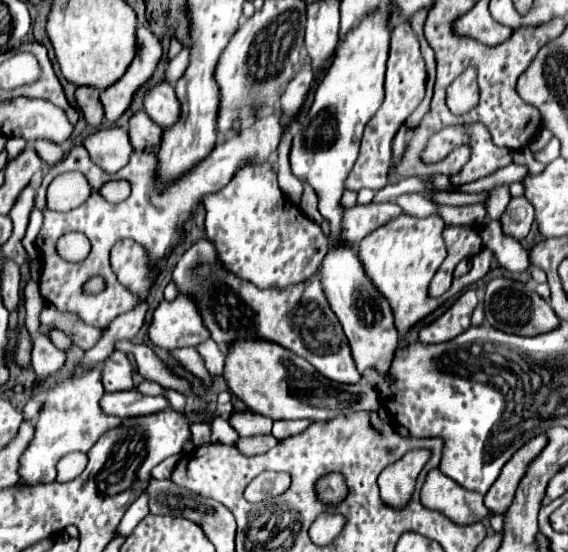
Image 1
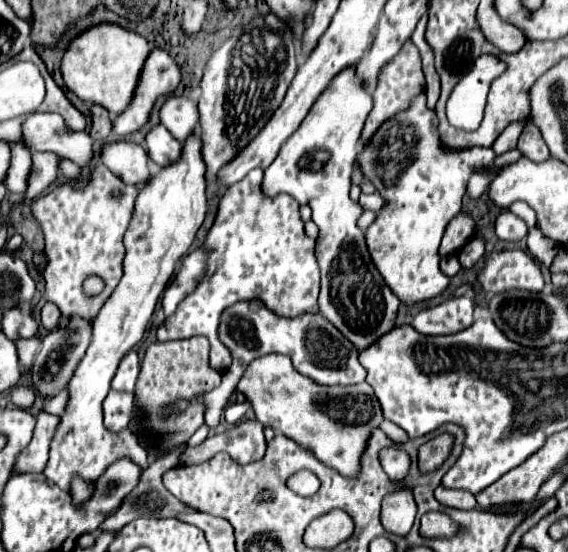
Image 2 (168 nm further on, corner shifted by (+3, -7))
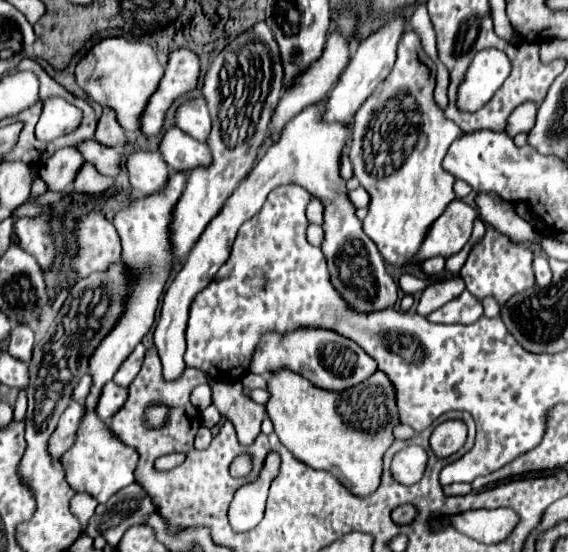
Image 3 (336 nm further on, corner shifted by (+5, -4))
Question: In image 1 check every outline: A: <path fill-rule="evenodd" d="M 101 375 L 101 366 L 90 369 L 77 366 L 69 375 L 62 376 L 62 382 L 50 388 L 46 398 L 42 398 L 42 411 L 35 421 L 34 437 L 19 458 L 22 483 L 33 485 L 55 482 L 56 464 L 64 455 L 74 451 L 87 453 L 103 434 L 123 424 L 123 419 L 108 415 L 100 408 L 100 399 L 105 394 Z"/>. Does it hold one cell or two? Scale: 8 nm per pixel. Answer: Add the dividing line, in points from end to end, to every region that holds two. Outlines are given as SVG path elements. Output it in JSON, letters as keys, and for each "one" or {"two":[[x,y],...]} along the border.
{"A":"one"}

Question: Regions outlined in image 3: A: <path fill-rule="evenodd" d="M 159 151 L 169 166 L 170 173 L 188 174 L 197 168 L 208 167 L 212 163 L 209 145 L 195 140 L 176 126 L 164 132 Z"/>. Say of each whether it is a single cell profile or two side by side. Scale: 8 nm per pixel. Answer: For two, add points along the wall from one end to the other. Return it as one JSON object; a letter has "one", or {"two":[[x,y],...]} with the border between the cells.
{"A":"one"}

